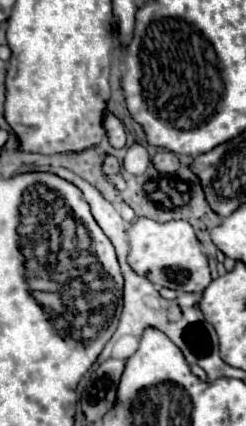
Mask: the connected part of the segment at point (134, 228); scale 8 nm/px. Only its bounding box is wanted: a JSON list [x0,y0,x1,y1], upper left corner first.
[126,216,212,292]

